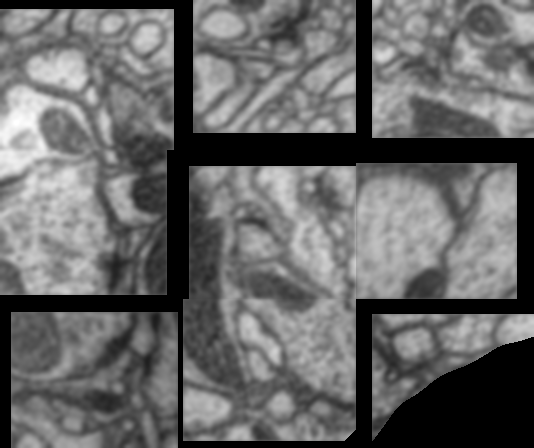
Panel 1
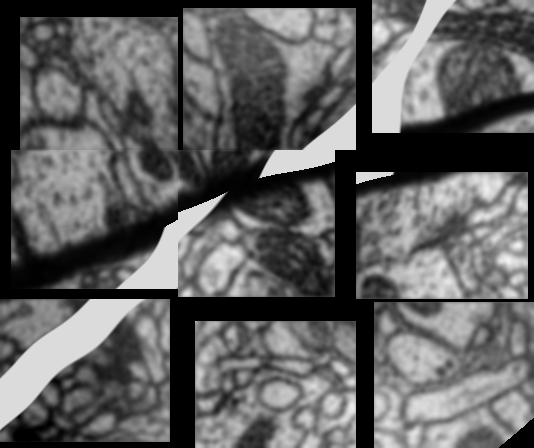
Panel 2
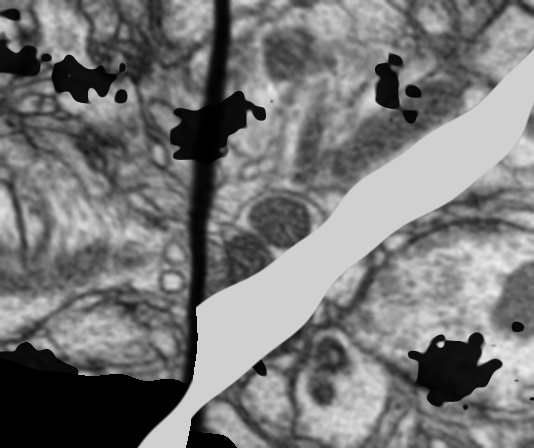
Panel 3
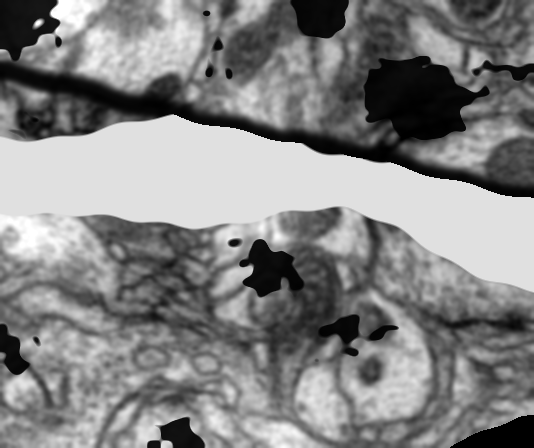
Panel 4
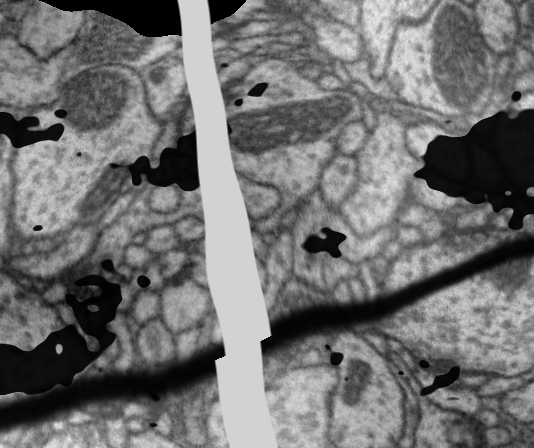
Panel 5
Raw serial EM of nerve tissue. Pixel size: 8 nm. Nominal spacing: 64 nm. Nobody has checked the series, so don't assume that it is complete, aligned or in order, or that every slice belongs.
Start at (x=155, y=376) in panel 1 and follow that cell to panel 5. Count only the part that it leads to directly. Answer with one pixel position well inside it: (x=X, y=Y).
(x=384, y=166)

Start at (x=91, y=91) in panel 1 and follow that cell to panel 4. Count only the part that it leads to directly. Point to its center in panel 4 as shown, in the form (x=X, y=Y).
(x=328, y=350)

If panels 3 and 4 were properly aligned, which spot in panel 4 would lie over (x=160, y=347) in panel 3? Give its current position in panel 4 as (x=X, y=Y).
(x=222, y=434)

